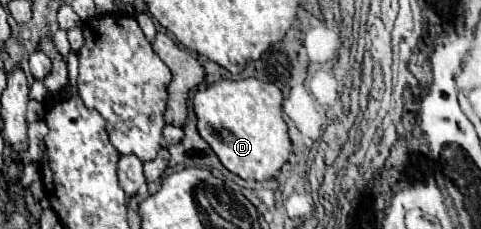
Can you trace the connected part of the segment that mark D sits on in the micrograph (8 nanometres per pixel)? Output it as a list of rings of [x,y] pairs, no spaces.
[[[257,78],[219,80],[193,96],[197,132],[229,172],[243,180],[269,180],[287,162],[291,152],[281,102],[281,90],[271,82]]]

